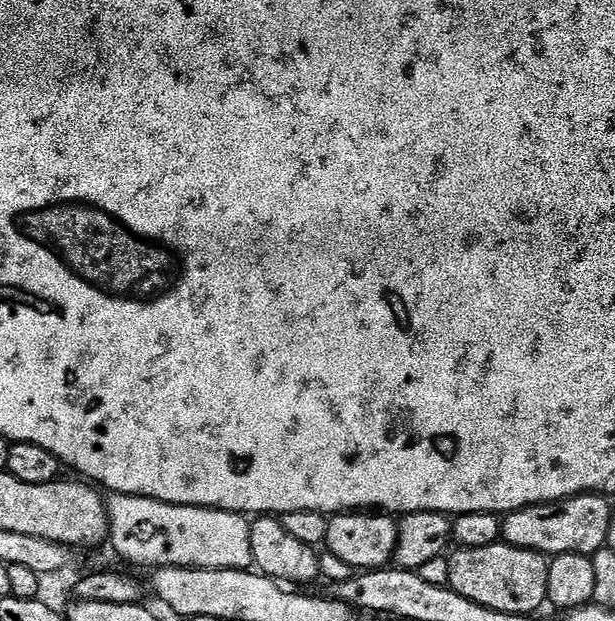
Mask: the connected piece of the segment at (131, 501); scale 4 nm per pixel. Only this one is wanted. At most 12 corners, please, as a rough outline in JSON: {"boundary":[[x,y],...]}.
{"boundary":[[111,493],[109,544],[146,569],[245,571],[248,516]]}

